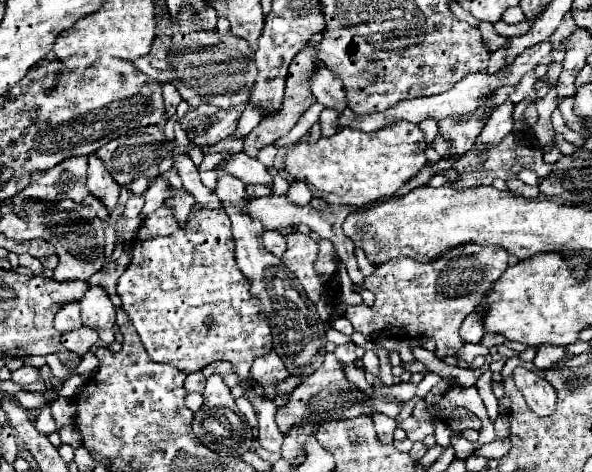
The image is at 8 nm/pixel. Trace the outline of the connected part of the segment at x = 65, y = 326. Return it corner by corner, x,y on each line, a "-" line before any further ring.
65,302
59,312
55,314
55,328
59,332
69,332
81,326
81,304
79,302

